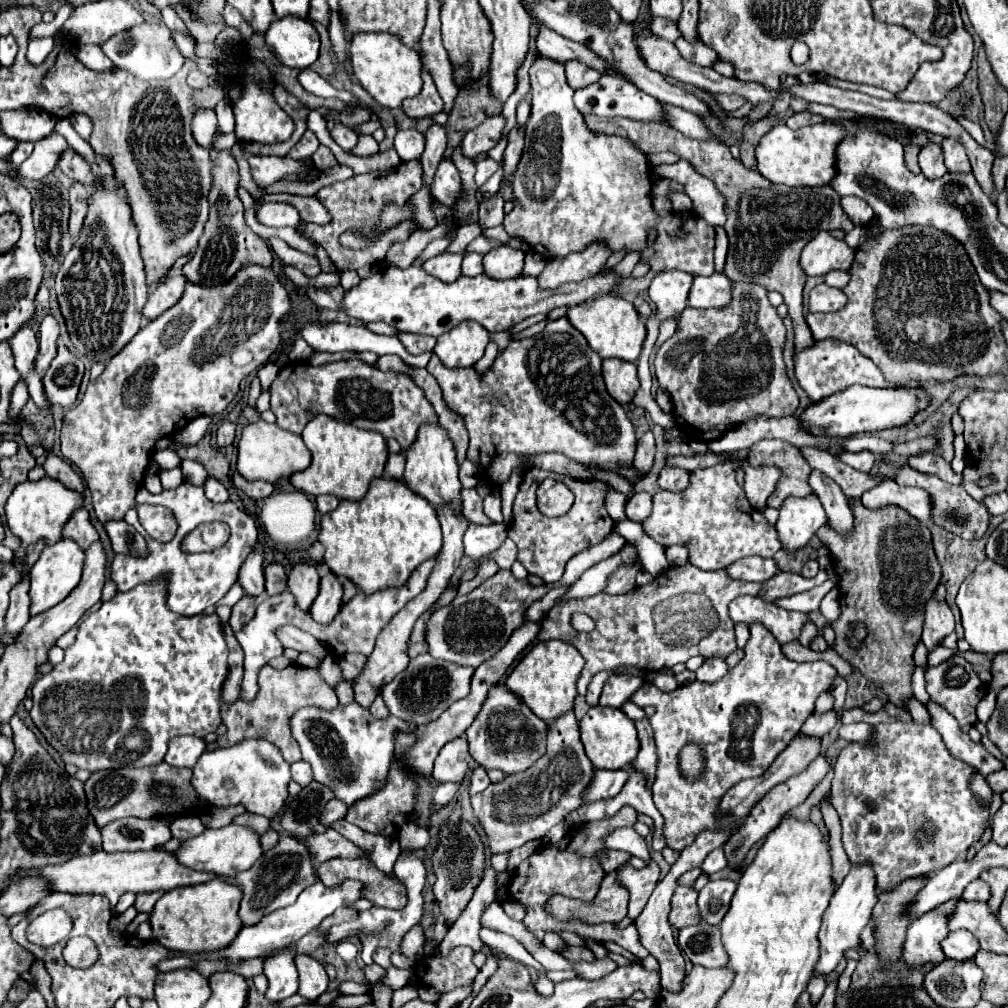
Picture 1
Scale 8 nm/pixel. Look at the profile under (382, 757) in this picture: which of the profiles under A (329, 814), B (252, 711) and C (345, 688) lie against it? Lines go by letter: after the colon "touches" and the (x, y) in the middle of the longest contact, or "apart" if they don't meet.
A: touches (342, 801)
B: touches (291, 716)
C: touches (345, 703)

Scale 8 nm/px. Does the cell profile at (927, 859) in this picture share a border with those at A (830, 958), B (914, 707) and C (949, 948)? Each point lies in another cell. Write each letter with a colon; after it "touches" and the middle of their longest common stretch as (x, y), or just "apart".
A: touches (872, 872)
B: touches (920, 723)
C: apart

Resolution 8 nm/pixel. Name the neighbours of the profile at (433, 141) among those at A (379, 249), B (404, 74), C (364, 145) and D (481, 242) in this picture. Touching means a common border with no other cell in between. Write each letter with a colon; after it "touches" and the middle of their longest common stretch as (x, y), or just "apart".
A: touches (422, 171)
B: apart
C: apart
D: apart

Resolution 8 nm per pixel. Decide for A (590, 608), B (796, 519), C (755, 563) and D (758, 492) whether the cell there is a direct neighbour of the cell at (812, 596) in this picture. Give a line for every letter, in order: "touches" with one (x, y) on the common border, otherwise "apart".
A: touches (801, 592)
B: apart
C: apart
D: apart

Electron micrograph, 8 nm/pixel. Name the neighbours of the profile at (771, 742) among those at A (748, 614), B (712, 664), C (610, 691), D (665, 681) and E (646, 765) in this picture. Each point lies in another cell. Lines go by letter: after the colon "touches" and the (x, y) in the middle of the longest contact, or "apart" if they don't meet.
A: touches (768, 630)
B: touches (714, 681)
C: touches (636, 689)
D: touches (663, 690)
E: touches (656, 752)

